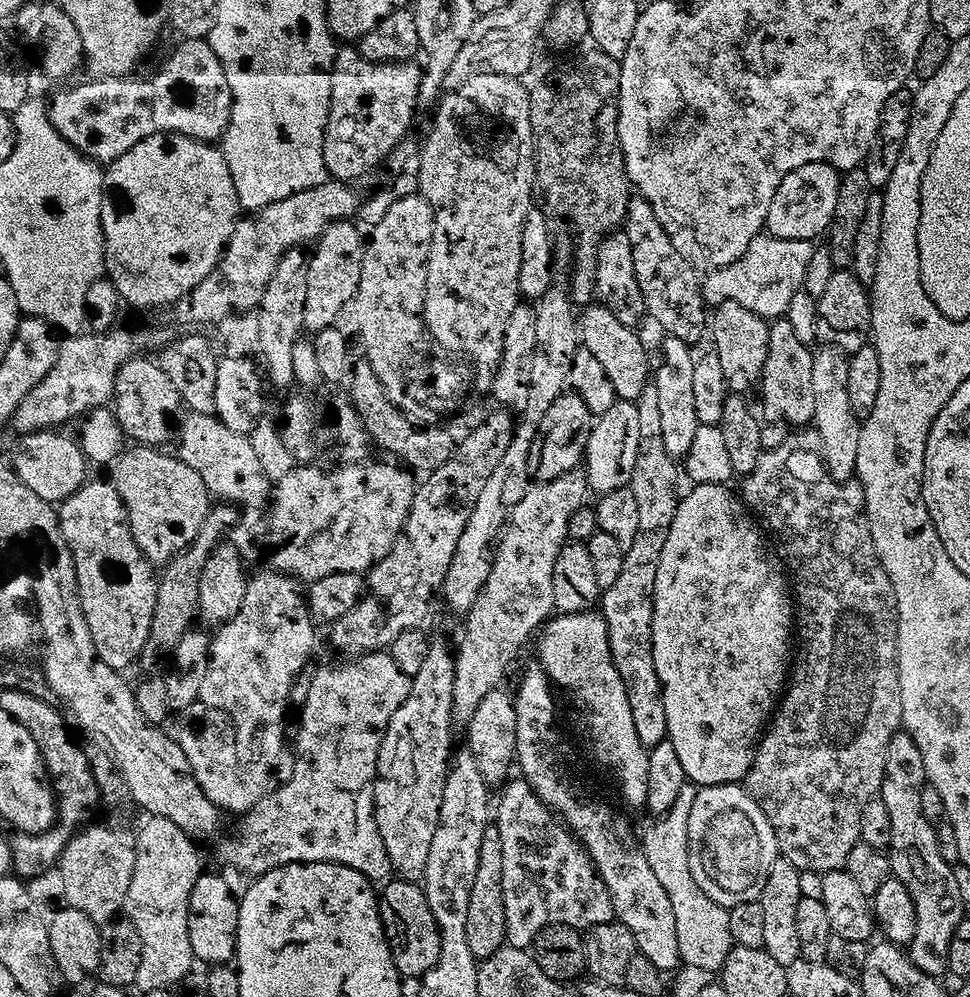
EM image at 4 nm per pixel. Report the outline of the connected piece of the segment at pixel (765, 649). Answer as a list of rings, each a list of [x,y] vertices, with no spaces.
[[[696,484],[689,488],[688,497],[686,492],[674,516],[674,522],[671,523],[671,532],[666,534],[666,546],[663,547],[662,562],[659,563],[658,578],[652,595],[652,653],[664,691],[668,727],[666,738],[682,761],[685,777],[696,786],[734,784],[743,781],[751,770],[760,737],[764,735],[766,725],[771,721],[790,680],[790,665],[794,660],[794,592],[781,557],[764,545],[757,517],[733,489],[733,493],[731,492],[731,487],[723,484]]]

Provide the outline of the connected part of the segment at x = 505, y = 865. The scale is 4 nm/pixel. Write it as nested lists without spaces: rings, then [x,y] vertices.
[[[512,778],[503,785],[504,793],[497,799],[494,804],[494,826],[500,834],[502,834],[502,902],[506,902],[506,941],[513,948],[531,949],[532,939],[546,926],[551,924],[565,924],[571,928],[587,930],[593,928],[596,924],[602,922],[610,922],[614,919],[614,911],[612,908],[612,895],[608,893],[606,882],[602,882],[602,878],[596,865],[592,863],[592,859],[588,857],[588,852],[584,849],[584,845],[580,843],[575,831],[569,828],[551,808],[545,804],[542,797],[538,795],[528,781],[523,778]]]

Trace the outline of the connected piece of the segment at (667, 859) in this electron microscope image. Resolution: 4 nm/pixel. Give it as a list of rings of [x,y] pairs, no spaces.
[[[684,783],[682,790],[678,790],[678,798],[674,798],[674,806],[659,817],[660,820],[645,836],[642,836],[642,847],[646,854],[646,862],[650,862],[658,882],[662,882],[662,890],[666,890],[666,898],[670,898],[670,906],[674,906],[674,924],[678,930],[678,946],[680,959],[690,967],[701,967],[713,974],[723,969],[734,941],[730,932],[730,918],[725,905],[714,902],[698,886],[692,873],[692,849],[688,846],[688,827],[690,826],[690,806],[694,806],[697,789],[691,783]]]

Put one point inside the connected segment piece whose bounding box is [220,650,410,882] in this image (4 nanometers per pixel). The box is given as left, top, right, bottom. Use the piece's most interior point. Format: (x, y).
(324, 812)

